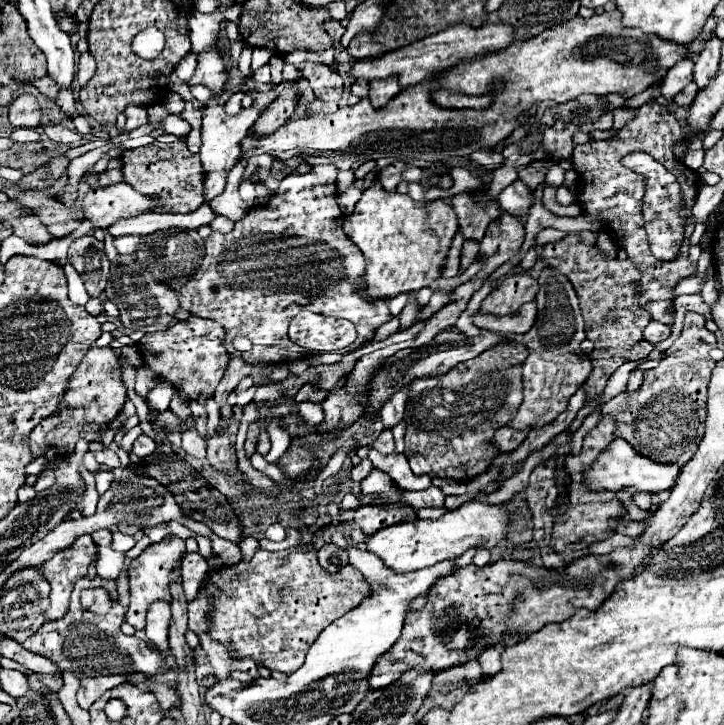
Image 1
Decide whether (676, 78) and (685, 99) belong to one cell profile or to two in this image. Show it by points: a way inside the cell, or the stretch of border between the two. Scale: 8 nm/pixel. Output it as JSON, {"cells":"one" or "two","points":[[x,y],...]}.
{"cells":"two","points":[[672,102],[672,100],[675,98],[675,95],[678,95],[689,83],[694,82]]}

